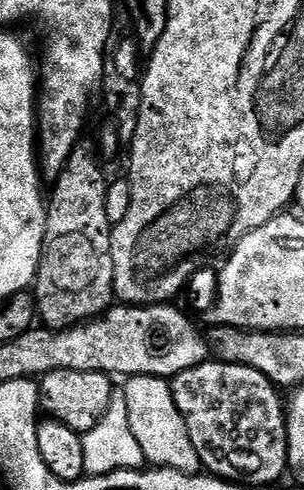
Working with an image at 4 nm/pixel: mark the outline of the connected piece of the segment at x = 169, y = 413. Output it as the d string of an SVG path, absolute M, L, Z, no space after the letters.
M133 377L122 390L127 400L129 427L141 443L144 462L161 469L176 469L182 473L198 474L201 464L189 435L185 419L174 402L170 384L162 377Z

